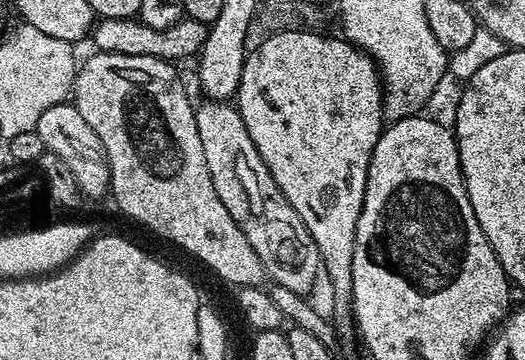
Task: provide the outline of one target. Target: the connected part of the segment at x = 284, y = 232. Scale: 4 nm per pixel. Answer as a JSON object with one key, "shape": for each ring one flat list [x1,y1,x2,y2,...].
{"shape":[[226,100,203,103,195,109,194,115,216,196,220,196,224,208,228,208,228,216,232,216,244,236,248,236,248,244,252,244,256,256,260,256,266,278,275,286,309,295,314,281,320,278,320,259,304,220,300,220,296,208,288,204,284,192,280,192,280,184,272,180,272,172,268,172,268,164,264,164,260,152,256,152,256,144,252,144,252,136,248,136,248,128,244,128,237,105]]}

